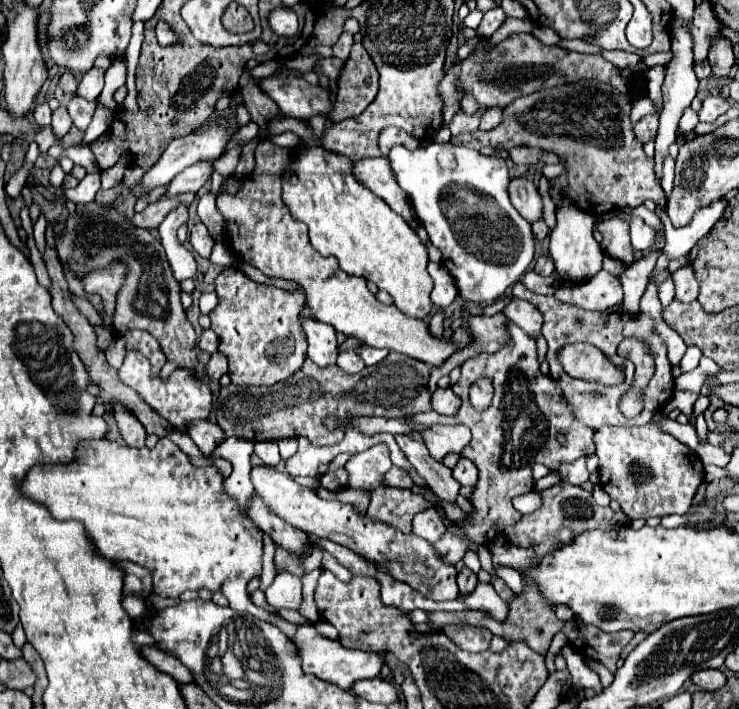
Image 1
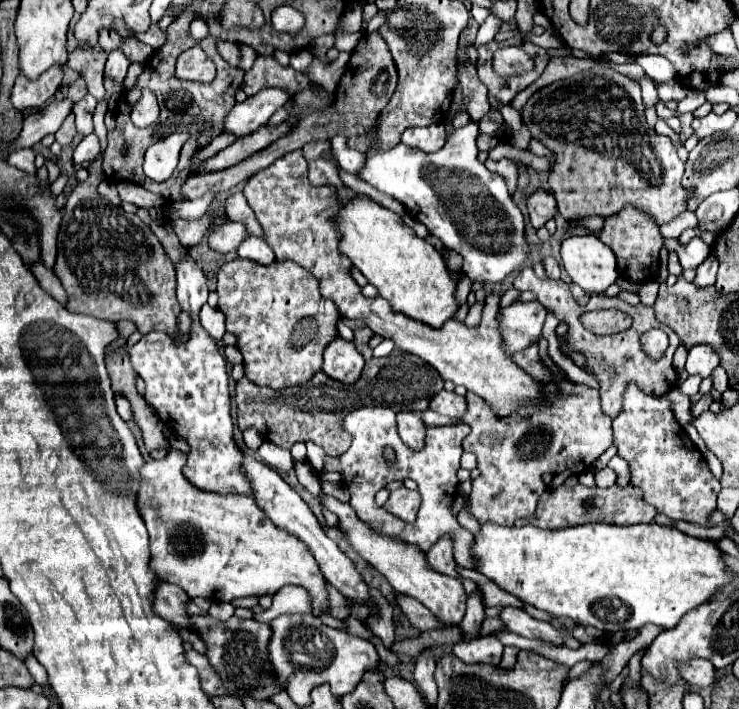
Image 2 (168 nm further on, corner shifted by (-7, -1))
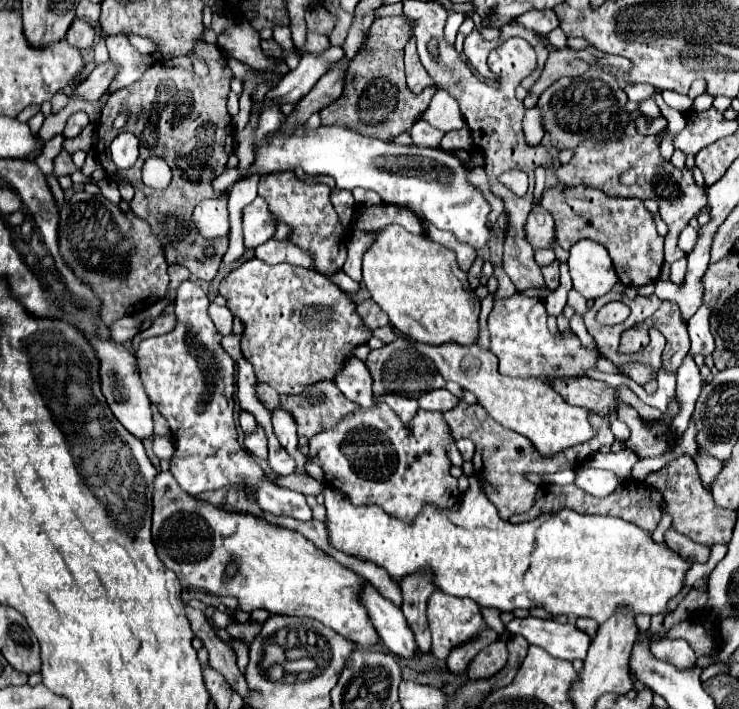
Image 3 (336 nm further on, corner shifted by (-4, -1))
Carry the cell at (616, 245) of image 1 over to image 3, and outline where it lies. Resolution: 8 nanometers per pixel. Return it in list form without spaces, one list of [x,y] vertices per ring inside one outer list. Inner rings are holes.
[[[551,187],[543,195],[543,207],[553,215],[559,245],[569,251],[579,239],[599,241],[611,255],[619,281],[625,287],[643,287],[655,283],[663,265],[663,239],[657,235],[655,219],[641,199],[609,197],[591,187]]]

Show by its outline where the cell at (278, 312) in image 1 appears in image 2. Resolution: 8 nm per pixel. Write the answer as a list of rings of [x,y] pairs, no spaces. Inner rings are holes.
[[[234,259],[218,271],[218,307],[226,313],[226,327],[238,337],[246,377],[262,387],[286,389],[314,377],[322,369],[326,345],[338,339],[338,309],[318,291],[318,279],[290,261],[260,265]]]

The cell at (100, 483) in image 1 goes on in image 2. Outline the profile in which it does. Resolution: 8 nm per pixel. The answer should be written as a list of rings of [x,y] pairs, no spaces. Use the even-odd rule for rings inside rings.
[[[170,449],[168,455],[160,461],[148,461],[142,469],[142,487],[138,491],[138,509],[150,533],[150,549],[152,571],[168,583],[182,587],[190,597],[206,597],[210,601],[232,601],[236,597],[262,597],[274,595],[284,585],[300,585],[310,595],[312,615],[320,617],[328,613],[328,589],[326,579],[308,547],[288,531],[274,527],[266,513],[258,509],[254,499],[246,495],[216,495],[198,491],[190,481],[182,475],[182,465],[186,463],[186,455],[182,451]]]

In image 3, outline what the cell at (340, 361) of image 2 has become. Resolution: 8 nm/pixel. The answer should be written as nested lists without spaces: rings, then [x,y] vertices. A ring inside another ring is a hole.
[[[347,357],[339,373],[335,375],[333,383],[347,399],[359,403],[361,407],[371,407],[375,403],[373,391],[371,391],[371,375],[365,363],[359,361],[357,357]]]

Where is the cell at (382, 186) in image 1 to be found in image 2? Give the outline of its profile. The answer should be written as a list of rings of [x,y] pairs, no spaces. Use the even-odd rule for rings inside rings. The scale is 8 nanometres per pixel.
[[[336,135],[336,137],[330,139],[330,145],[332,145],[334,157],[336,157],[336,161],[340,163],[342,169],[346,169],[350,173],[356,173],[364,165],[364,153],[358,153],[358,151],[350,149],[348,143],[346,143],[346,137]]]

